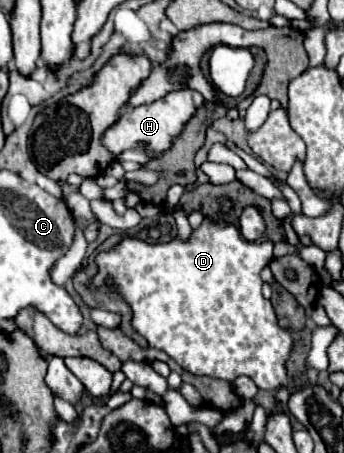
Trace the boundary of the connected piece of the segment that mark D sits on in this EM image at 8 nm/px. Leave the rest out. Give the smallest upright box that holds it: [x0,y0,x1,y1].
[93,217,293,389]

